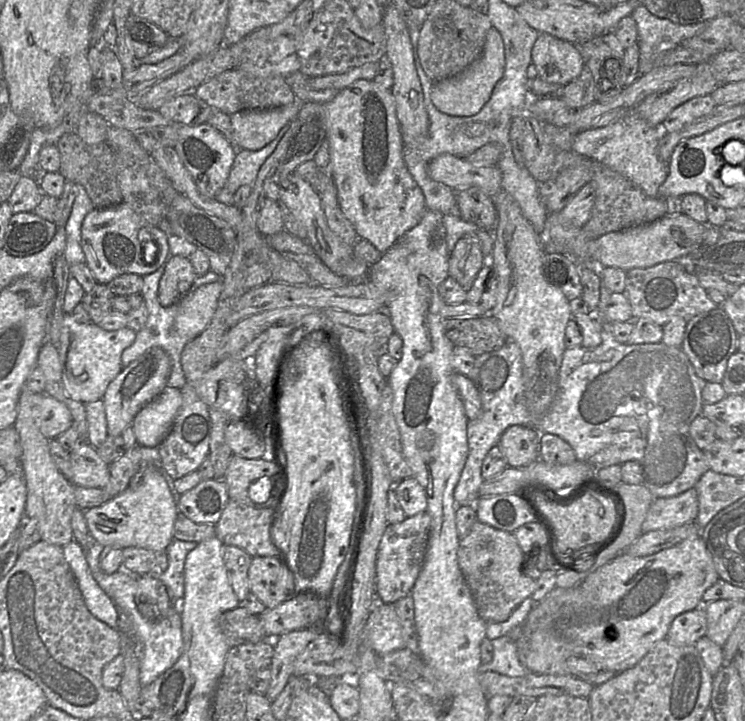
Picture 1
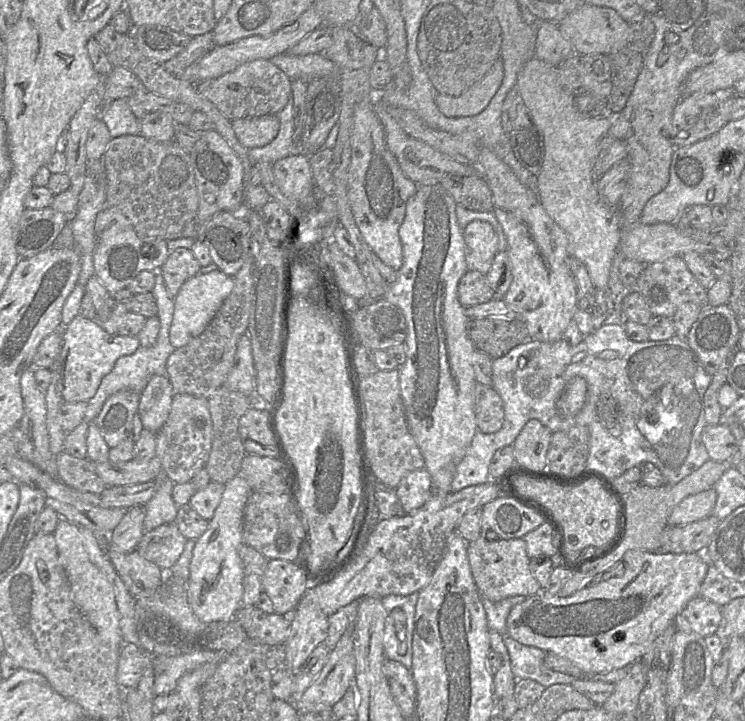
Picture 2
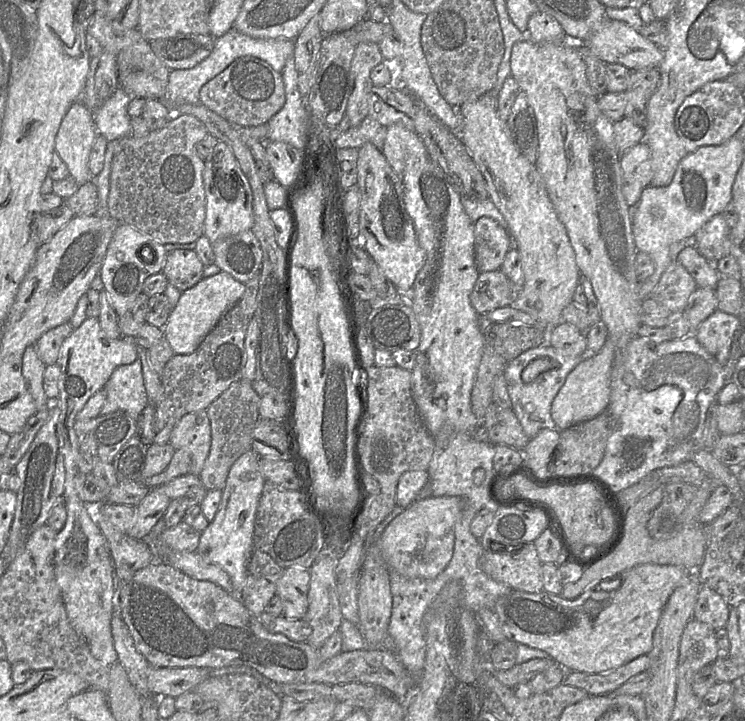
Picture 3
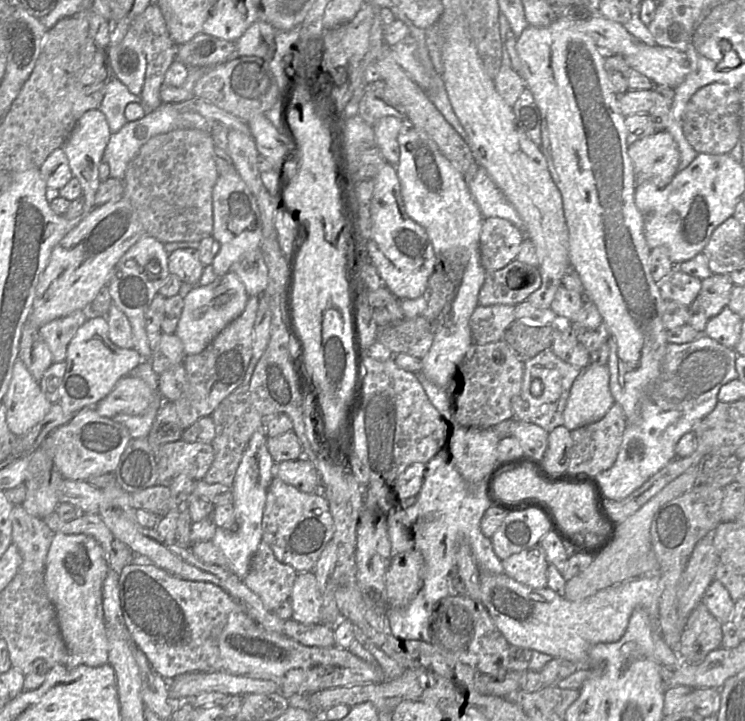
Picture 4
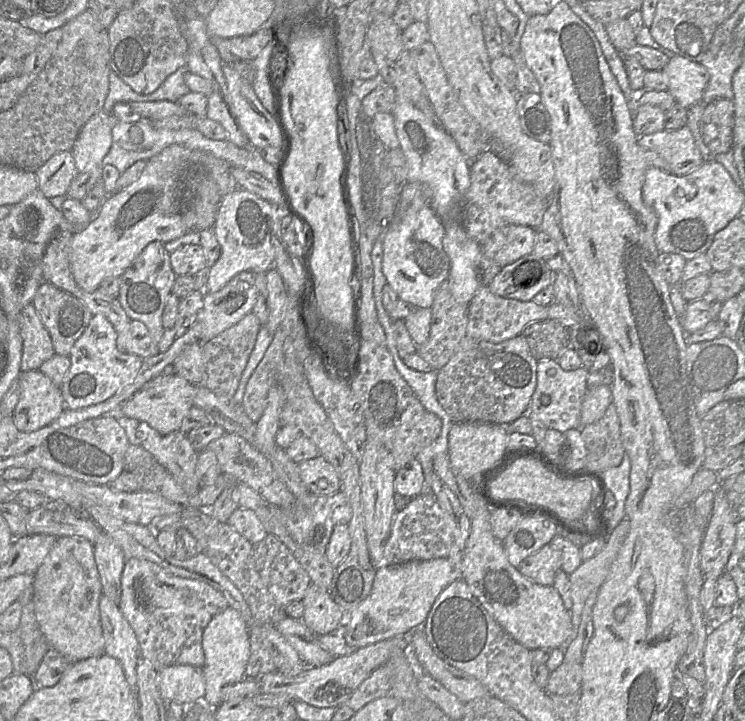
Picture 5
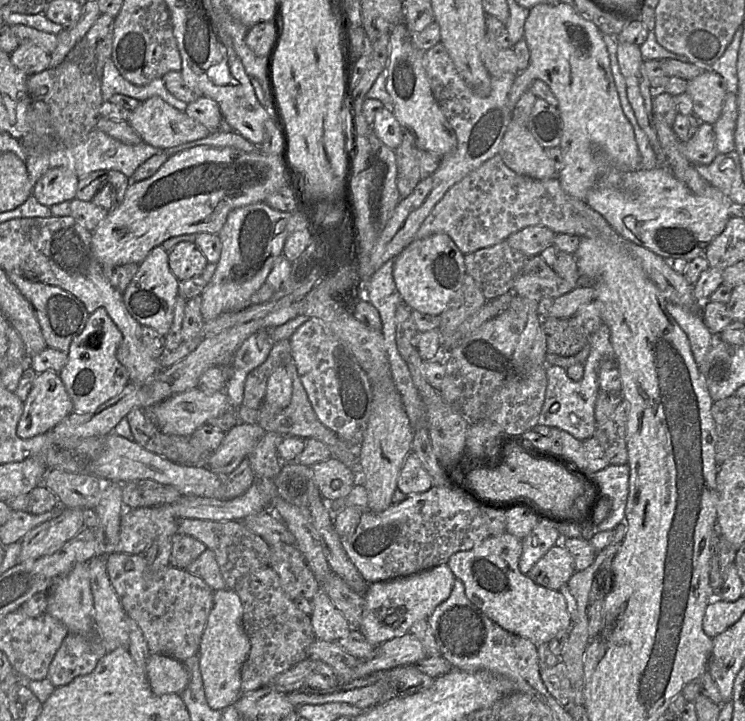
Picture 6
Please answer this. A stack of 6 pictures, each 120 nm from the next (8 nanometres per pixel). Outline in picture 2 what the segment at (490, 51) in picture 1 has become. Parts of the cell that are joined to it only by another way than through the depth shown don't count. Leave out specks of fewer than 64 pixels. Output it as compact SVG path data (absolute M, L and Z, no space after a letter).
M498 57L486 75L460 96L437 93L435 103L447 117L470 117L482 112L499 89L504 77L503 61Z

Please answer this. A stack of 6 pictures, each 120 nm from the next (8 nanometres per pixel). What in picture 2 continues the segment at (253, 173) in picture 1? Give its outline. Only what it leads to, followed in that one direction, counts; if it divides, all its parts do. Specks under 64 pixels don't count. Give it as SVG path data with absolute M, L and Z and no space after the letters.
M292 93L284 109L277 114L279 119L279 132L276 138L268 145L261 148L248 150L248 157L252 164L267 162L274 164L276 161L290 156L309 156L317 150L307 150L293 140L293 100Z

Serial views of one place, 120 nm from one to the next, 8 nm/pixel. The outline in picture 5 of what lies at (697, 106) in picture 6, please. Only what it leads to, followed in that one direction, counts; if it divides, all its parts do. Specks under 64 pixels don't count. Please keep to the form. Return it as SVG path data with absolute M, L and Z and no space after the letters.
M675 53L662 72L668 79L668 92L682 107L688 109L701 100L709 81L709 73L701 63Z

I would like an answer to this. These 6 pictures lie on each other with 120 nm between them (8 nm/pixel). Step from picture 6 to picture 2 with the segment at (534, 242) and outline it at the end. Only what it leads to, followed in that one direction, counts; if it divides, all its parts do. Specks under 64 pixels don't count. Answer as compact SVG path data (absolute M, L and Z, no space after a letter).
M472 221L463 231L468 271L486 275L498 253L498 236L484 221Z

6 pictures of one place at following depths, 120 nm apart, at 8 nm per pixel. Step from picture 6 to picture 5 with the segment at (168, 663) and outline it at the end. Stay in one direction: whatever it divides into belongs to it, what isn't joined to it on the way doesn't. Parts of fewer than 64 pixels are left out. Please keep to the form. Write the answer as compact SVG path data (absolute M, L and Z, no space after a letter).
M176 664L158 671L158 686L164 701L192 704L205 697L206 683L201 667Z

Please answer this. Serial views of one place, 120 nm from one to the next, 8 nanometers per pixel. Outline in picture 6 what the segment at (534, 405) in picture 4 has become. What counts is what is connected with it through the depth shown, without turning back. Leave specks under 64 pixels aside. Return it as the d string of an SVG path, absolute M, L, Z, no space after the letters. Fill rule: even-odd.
M602 324L599 332L591 337L590 354L584 363L584 373L580 381L571 380L566 370L560 366L546 365L547 388L538 424L563 430L581 442L593 437L596 427L595 402L600 390L597 370L604 357L614 357L614 351L610 341L610 331L607 326ZM554 403L559 404L559 409L557 412L551 413L550 407Z

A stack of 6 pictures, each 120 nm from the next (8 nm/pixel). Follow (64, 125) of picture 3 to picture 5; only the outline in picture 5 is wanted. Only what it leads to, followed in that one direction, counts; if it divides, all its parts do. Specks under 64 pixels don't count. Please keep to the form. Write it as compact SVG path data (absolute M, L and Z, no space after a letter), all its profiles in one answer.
M103 111L94 114L81 128L71 149L78 173L89 174L92 178L91 190L99 184L105 199L108 195L103 188L102 162L112 145L114 121L113 116Z

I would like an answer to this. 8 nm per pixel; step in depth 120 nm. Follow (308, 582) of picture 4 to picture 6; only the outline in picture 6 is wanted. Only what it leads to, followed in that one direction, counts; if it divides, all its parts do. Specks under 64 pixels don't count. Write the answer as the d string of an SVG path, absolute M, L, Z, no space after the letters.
M323 590L317 592L310 601L313 608L310 618L316 638L337 642L349 635L351 625Z

